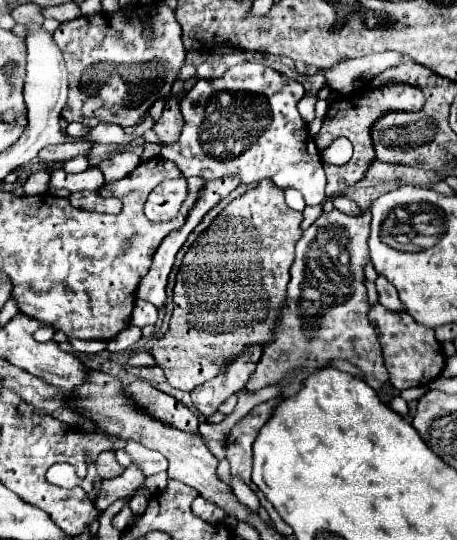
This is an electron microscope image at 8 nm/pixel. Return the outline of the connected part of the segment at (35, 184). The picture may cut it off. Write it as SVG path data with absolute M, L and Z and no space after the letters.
M49 171L31 173L29 179L23 183L25 195L41 195L41 193L45 193L47 187L49 187L49 179L51 179L51 173Z

